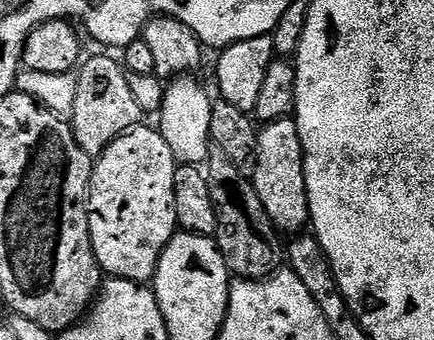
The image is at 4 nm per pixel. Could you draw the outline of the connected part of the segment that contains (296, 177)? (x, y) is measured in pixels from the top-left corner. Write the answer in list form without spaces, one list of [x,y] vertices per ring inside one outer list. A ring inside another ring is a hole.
[[[292,116],[279,118],[260,126],[257,134],[257,162],[251,174],[259,203],[273,220],[273,225],[285,235],[297,235],[310,224],[305,156],[299,139],[299,127]],[[289,233],[289,234],[288,234]]]

